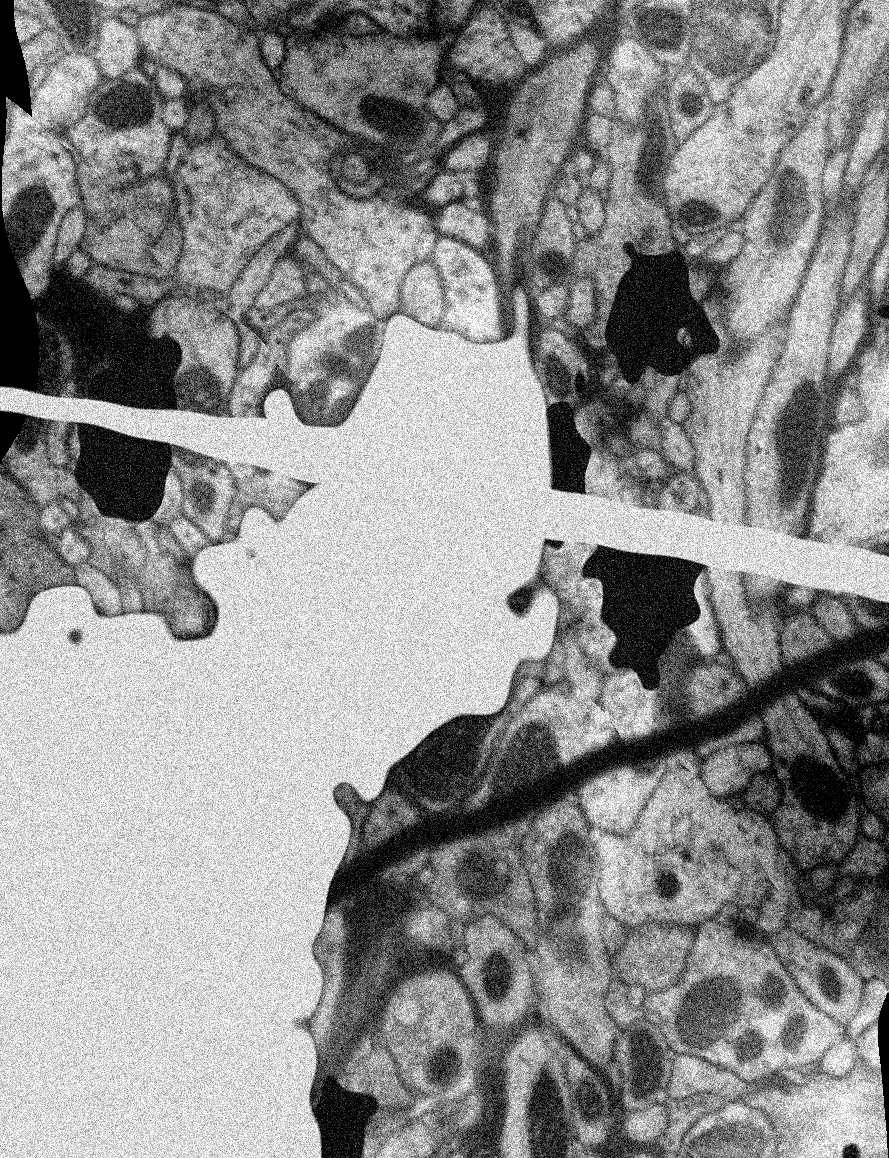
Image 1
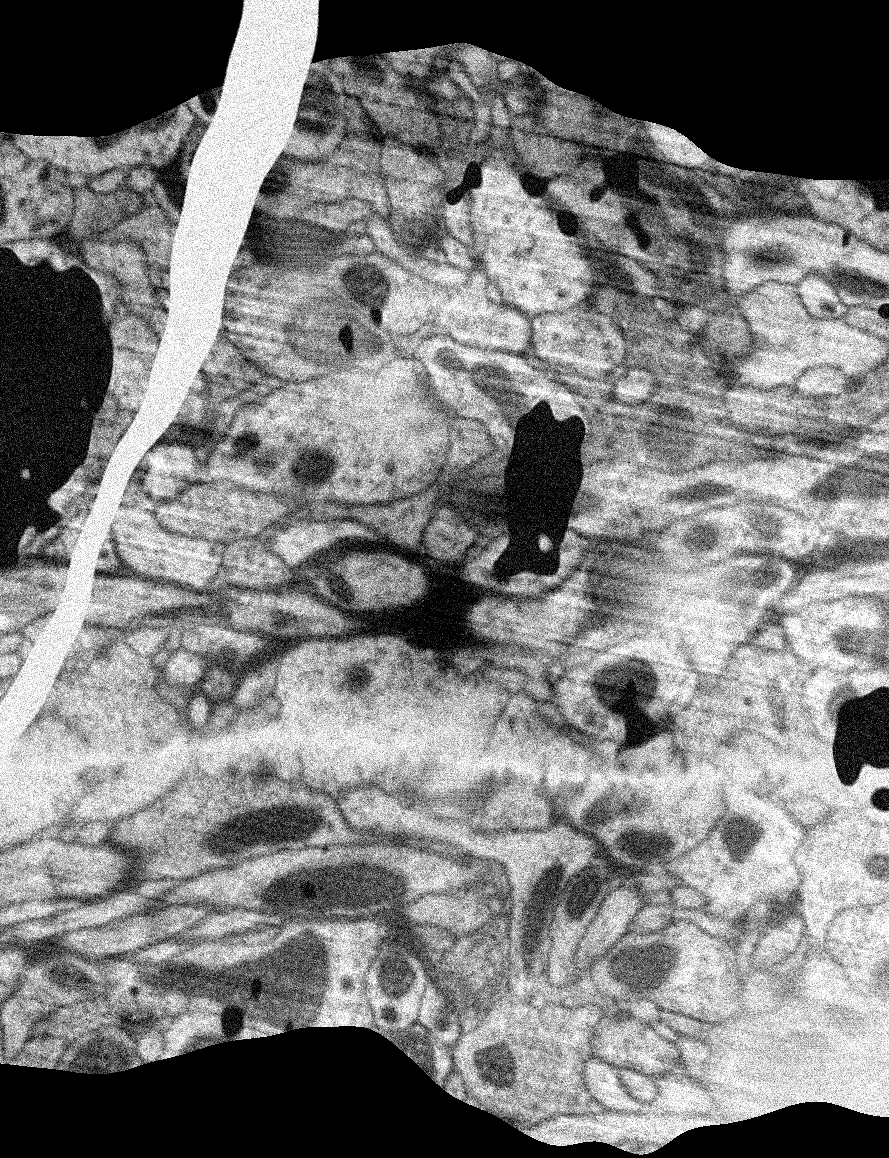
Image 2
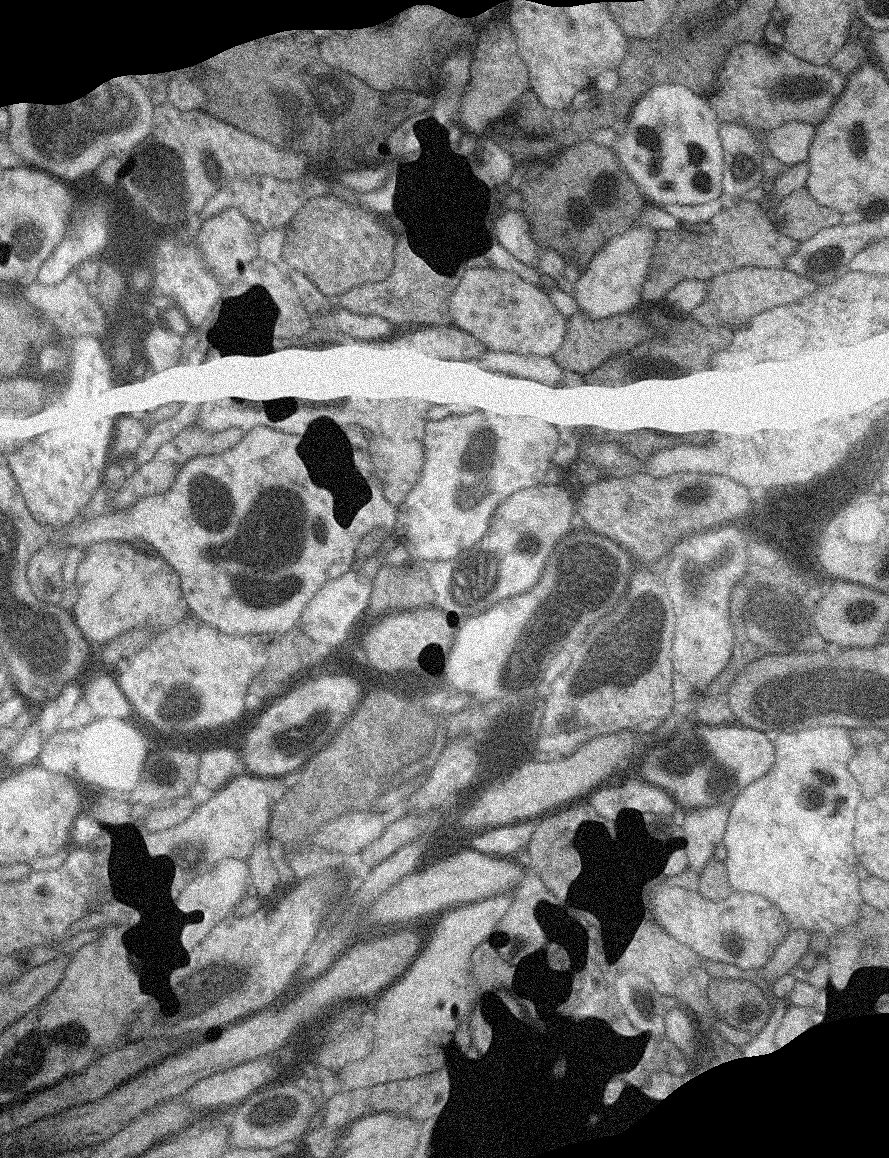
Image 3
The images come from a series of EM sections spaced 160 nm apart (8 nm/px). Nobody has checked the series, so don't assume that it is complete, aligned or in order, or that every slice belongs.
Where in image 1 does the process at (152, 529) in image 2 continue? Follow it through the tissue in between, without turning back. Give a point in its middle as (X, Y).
(472, 321)

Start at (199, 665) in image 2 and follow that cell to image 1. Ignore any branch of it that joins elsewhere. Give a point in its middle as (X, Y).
(579, 311)

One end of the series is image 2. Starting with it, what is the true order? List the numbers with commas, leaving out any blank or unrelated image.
2, 1, 3

